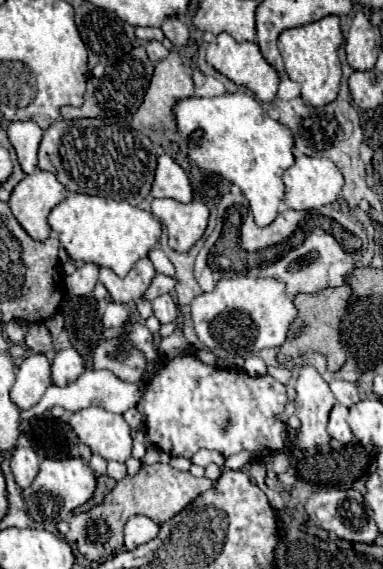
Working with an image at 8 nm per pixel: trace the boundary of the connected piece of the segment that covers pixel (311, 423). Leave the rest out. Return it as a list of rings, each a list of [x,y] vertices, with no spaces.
[[[304,366],[296,382],[296,416],[302,426],[298,432],[298,444],[304,450],[328,444],[330,436],[326,432],[328,414],[334,406],[334,394],[328,382],[318,374],[314,366]]]

